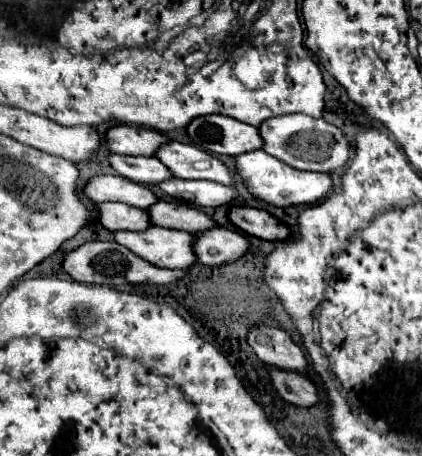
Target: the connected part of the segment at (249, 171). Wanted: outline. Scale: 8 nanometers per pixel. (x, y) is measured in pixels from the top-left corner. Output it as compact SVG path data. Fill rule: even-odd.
M254 150L236 156L236 166L240 176L246 180L250 192L272 206L284 208L284 206L298 206L298 204L314 204L320 202L324 196L328 196L332 190L332 178L328 174L294 170L292 166L272 158L264 150Z

